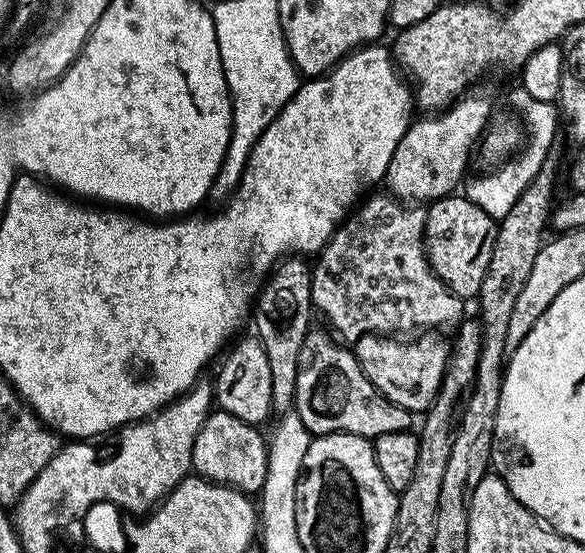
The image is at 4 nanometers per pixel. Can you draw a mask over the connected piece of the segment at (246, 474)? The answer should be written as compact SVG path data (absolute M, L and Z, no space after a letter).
M212 410L207 416L205 425L201 425L201 433L197 433L197 441L193 441L194 474L210 483L219 483L222 487L235 487L244 495L254 496L262 492L267 472L268 440L254 423L241 421L241 417L233 417L233 413Z

